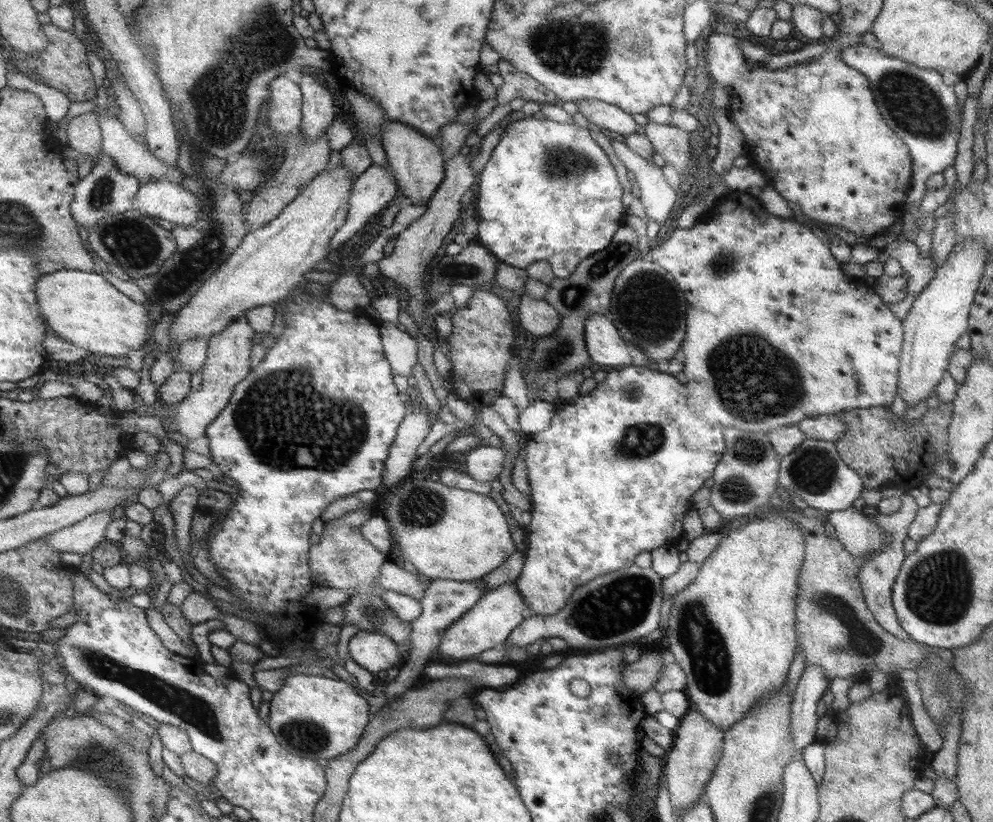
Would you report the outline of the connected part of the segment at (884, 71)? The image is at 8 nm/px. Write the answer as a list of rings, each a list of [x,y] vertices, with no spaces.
[[[861,43],[840,48],[838,57],[843,64],[866,76],[882,118],[908,146],[914,160],[914,172],[910,189],[907,189],[905,211],[908,215],[917,215],[927,179],[953,164],[953,156],[957,152],[955,144],[959,136],[961,104],[957,106],[952,88],[941,82],[941,75],[935,69],[912,65]]]

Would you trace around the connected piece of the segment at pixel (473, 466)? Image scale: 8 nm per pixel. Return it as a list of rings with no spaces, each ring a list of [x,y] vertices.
[[[479,445],[465,457],[465,472],[477,482],[493,482],[502,469],[504,452],[501,448]]]

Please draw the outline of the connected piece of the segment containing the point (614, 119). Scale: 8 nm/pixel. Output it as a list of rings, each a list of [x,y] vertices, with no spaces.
[[[593,99],[574,100],[573,104],[585,120],[599,128],[605,128],[620,135],[633,134],[637,130],[637,124],[631,115],[612,104]]]

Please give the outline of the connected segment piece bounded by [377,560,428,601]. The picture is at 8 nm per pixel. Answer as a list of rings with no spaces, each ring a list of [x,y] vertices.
[[[387,560],[380,569],[380,580],[378,589],[385,588],[387,591],[393,591],[402,595],[420,601],[428,587],[428,581],[421,577],[409,573],[407,570],[395,565],[391,560]]]

